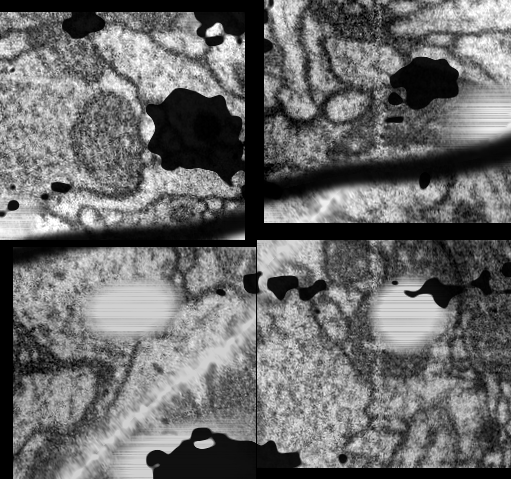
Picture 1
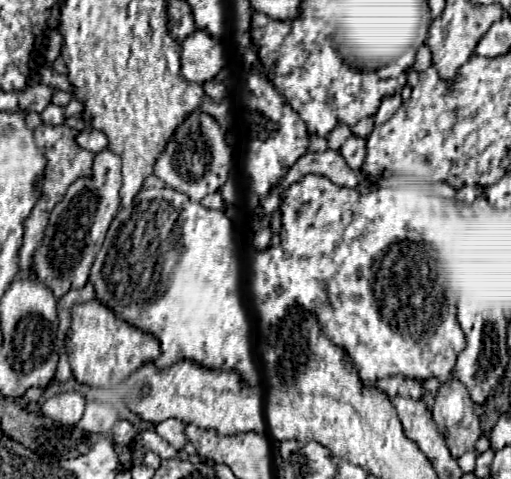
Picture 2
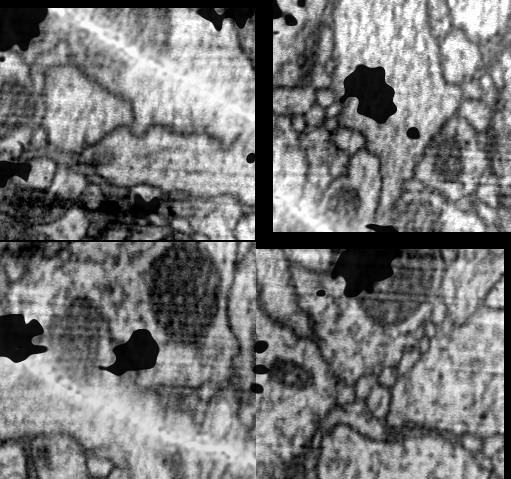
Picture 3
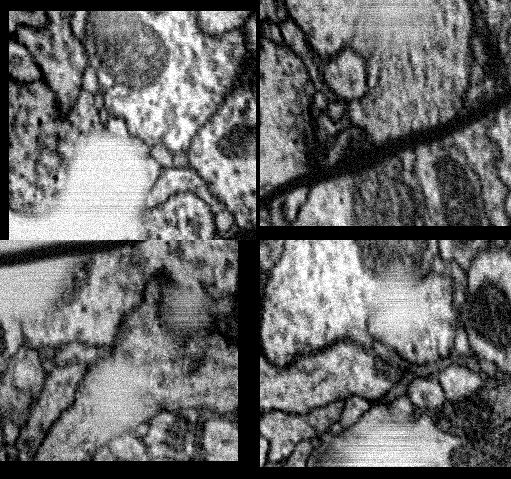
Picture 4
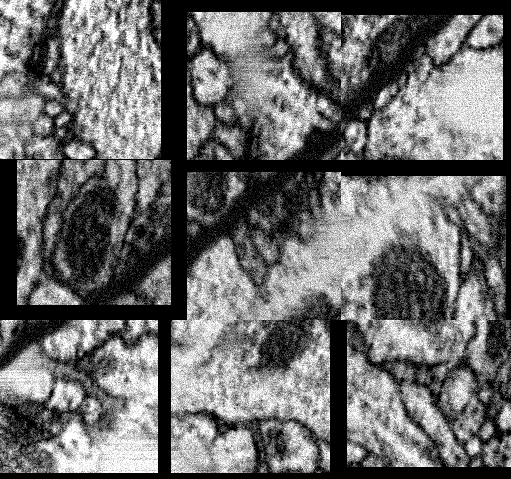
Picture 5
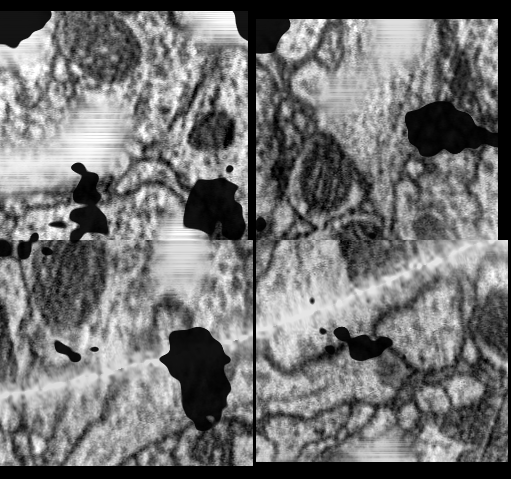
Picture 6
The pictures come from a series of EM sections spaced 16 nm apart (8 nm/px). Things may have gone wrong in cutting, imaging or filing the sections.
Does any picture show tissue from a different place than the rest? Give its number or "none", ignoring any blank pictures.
1

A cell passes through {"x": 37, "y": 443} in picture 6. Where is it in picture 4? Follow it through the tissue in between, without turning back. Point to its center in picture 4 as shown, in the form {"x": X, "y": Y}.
{"x": 11, "y": 433}

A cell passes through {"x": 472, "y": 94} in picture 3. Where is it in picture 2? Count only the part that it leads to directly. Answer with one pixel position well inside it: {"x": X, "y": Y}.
{"x": 214, "y": 91}

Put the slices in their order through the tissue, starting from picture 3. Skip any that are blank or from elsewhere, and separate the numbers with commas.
3, 5, 2, 4, 6

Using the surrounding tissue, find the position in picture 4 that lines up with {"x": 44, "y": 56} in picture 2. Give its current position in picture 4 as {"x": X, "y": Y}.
{"x": 488, "y": 61}

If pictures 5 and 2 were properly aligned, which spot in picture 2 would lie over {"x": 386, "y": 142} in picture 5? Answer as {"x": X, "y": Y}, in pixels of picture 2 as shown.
{"x": 386, "y": 158}

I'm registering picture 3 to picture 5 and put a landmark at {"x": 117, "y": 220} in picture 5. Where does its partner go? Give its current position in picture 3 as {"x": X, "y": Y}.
{"x": 359, "y": 223}

